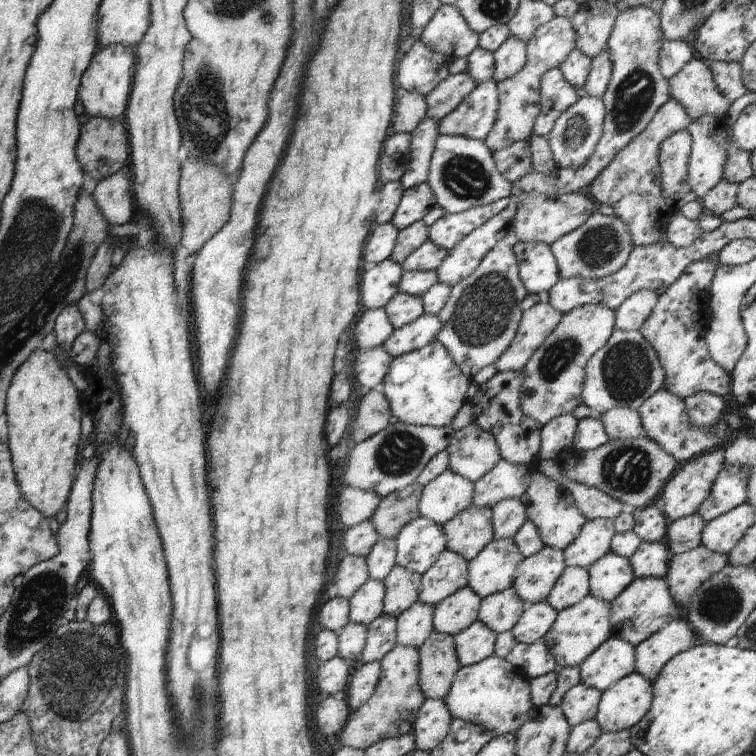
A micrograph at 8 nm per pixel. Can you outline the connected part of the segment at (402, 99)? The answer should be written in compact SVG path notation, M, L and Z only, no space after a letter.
M402 87L396 90L396 104L392 114L392 128L396 133L411 134L426 117L426 97L417 92L408 92Z

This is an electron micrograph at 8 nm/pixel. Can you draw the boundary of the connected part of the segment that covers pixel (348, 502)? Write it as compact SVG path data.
M346 485L338 500L338 516L344 526L352 528L371 520L380 501L378 494L364 492L364 490L350 488Z

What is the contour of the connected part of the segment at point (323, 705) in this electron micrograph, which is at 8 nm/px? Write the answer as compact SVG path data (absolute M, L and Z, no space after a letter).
M334 695L324 696L324 700L320 700L316 708L316 724L320 726L320 732L324 736L330 736L330 734L338 736L346 726L350 713L346 698L338 700Z

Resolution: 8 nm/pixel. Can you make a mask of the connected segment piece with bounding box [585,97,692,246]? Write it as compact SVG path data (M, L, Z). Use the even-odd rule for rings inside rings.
M670 97L670 100L652 117L650 124L612 158L612 162L608 163L585 191L597 205L607 204L614 209L614 216L628 226L635 246L650 246L666 236L666 228L674 207L665 202L660 194L662 192L660 143L680 130L687 130L690 122L692 120L686 114L684 106L680 106L680 102Z

